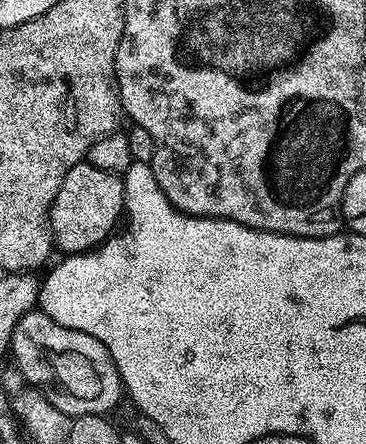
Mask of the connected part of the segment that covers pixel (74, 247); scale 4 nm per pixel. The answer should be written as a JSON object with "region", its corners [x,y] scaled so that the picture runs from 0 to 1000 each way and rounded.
{"region":[[[240,360],[205,369],[134,471],[134,511],[145,525],[145,552],[169,574],[230,572],[235,563],[276,552],[322,516],[342,468],[342,414],[322,394],[260,378]]]}

